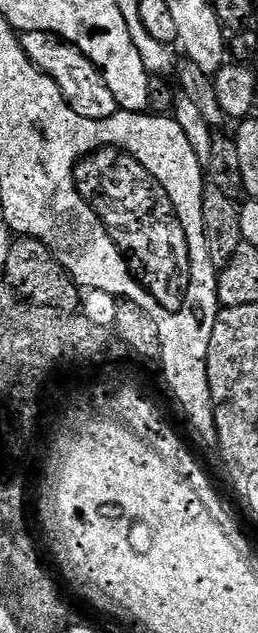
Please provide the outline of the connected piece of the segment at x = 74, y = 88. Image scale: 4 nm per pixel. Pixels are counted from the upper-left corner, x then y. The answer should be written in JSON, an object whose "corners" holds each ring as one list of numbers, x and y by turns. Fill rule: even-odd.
{"corners":[[29,31,22,34,21,40,25,55,29,55,34,65,45,75,52,77,57,83,57,87,61,87,65,99,75,107,76,115,79,118,85,121,109,121,115,113,120,112,117,99,113,99,113,91,109,91,109,83,105,83,102,71,76,45,63,41,56,33,46,33,45,31]]}

